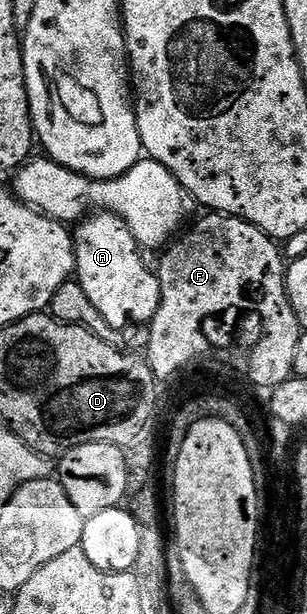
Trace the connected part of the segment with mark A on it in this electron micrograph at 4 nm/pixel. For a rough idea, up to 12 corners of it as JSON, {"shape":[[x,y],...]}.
{"shape":[[125,220],[74,229],[74,275],[109,326],[150,325],[159,278]]}

